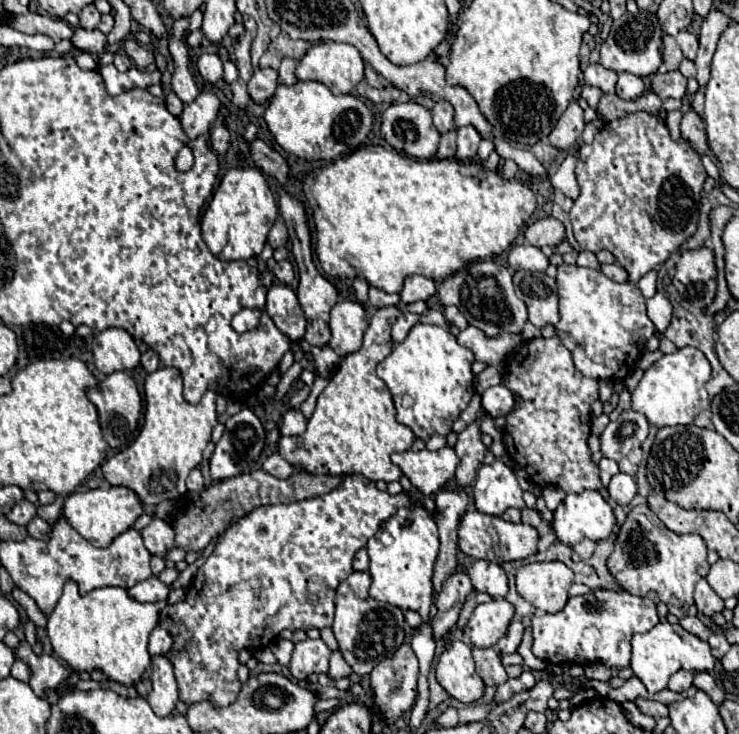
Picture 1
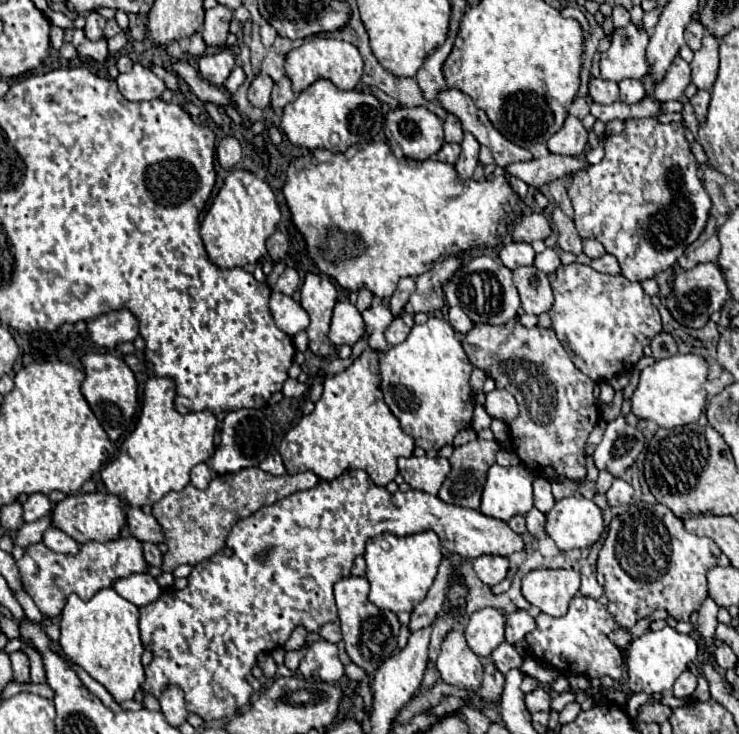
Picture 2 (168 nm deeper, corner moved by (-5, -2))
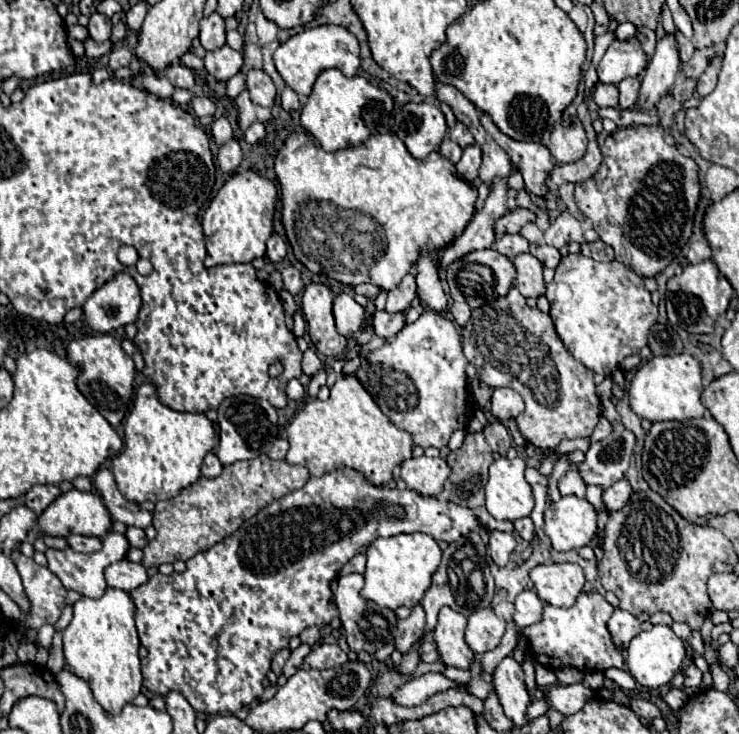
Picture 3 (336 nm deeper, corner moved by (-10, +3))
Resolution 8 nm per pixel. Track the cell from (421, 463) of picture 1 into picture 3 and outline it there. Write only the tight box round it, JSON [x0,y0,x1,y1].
[401,455,449,497]

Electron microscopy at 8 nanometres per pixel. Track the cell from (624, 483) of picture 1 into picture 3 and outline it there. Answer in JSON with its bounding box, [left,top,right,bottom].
[603,479,631,511]

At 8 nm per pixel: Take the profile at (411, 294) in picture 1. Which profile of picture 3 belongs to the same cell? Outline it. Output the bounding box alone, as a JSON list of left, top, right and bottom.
[385,273,415,313]

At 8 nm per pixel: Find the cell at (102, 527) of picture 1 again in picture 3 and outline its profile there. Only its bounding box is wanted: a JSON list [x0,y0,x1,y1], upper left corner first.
[39,489,111,537]

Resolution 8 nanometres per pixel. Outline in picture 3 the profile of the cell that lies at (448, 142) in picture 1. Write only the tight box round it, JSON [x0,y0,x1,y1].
[439,139,463,163]

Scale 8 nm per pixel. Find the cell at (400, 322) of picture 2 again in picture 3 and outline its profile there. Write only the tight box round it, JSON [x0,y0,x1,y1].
[373,311,405,337]

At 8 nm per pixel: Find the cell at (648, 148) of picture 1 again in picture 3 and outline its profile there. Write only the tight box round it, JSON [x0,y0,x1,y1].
[575,125,701,277]

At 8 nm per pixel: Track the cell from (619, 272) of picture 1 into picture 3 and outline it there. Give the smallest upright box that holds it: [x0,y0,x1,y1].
[581,241,613,261]

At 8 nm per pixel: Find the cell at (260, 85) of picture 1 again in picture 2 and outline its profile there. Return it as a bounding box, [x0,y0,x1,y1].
[248,76,272,108]

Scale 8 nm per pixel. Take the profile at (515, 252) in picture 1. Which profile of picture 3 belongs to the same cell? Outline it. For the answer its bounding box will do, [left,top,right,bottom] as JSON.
[495,235,529,257]

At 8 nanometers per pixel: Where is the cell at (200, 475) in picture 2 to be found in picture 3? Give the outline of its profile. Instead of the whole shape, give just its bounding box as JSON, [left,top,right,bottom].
[201,451,223,477]

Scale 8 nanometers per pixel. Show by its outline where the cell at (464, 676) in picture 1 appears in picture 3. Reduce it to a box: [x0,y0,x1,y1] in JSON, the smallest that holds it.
[433,607,475,669]

